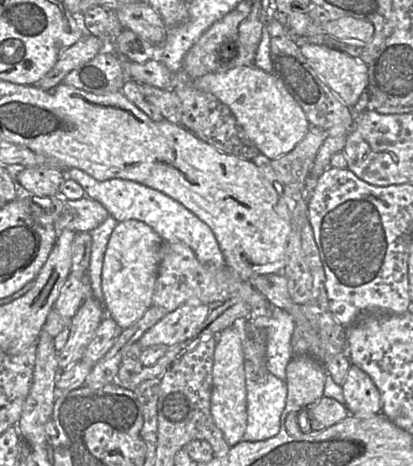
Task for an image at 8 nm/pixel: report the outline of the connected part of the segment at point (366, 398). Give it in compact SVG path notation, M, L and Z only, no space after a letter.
M352 365L341 384L344 404L351 415L373 415L381 411L381 395L368 374Z

